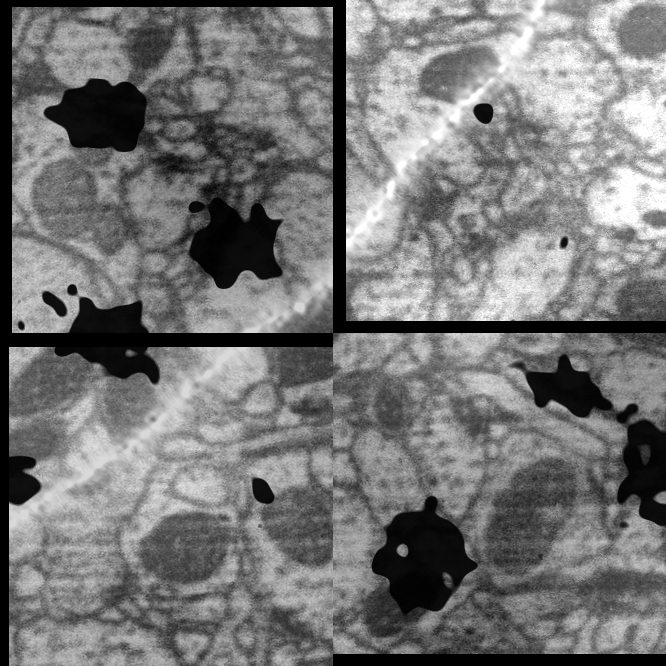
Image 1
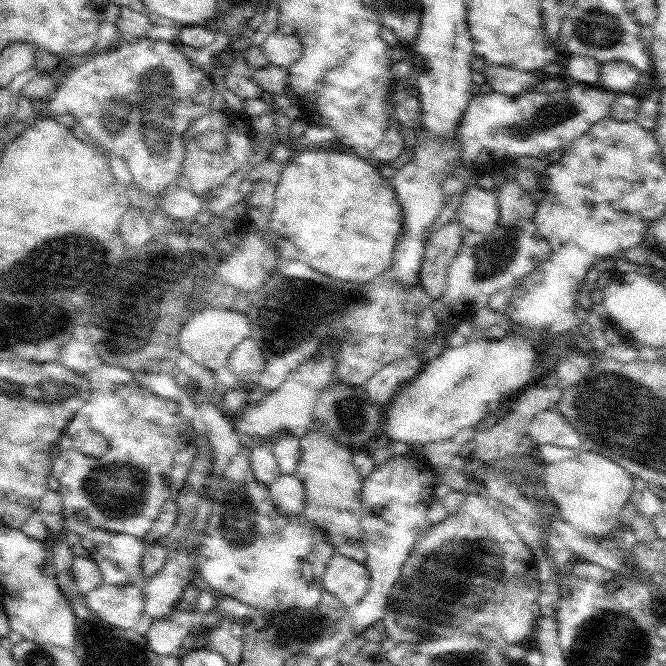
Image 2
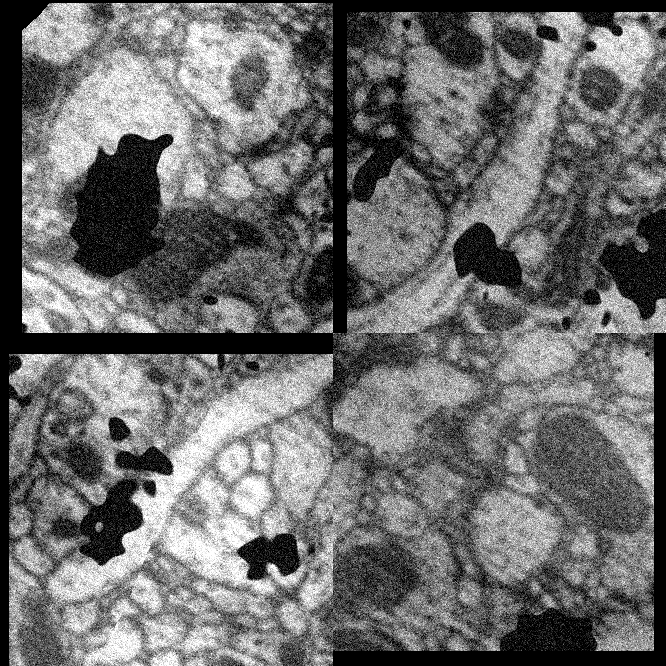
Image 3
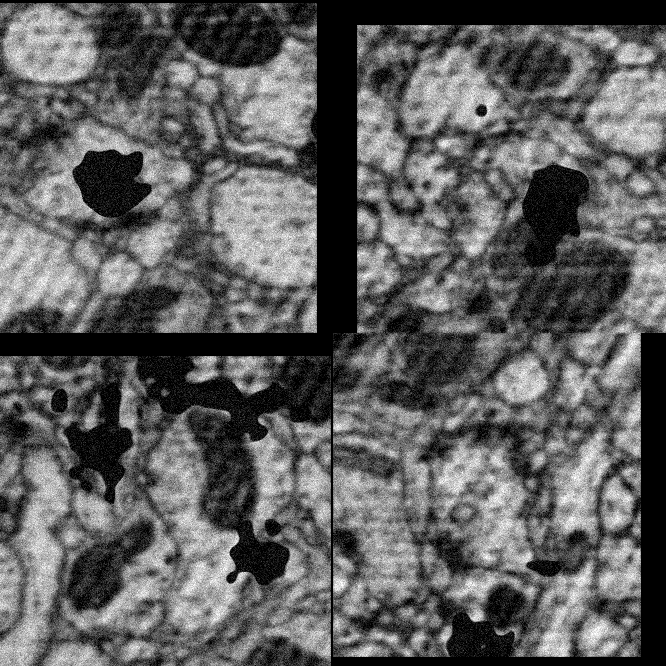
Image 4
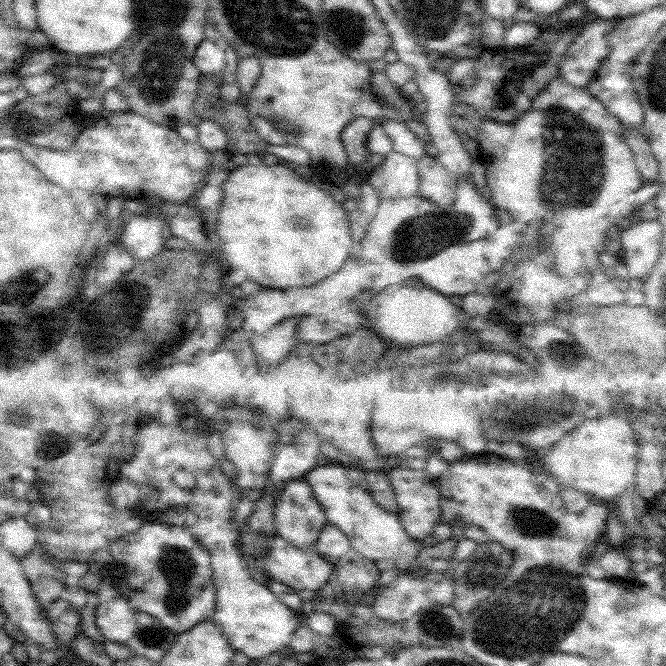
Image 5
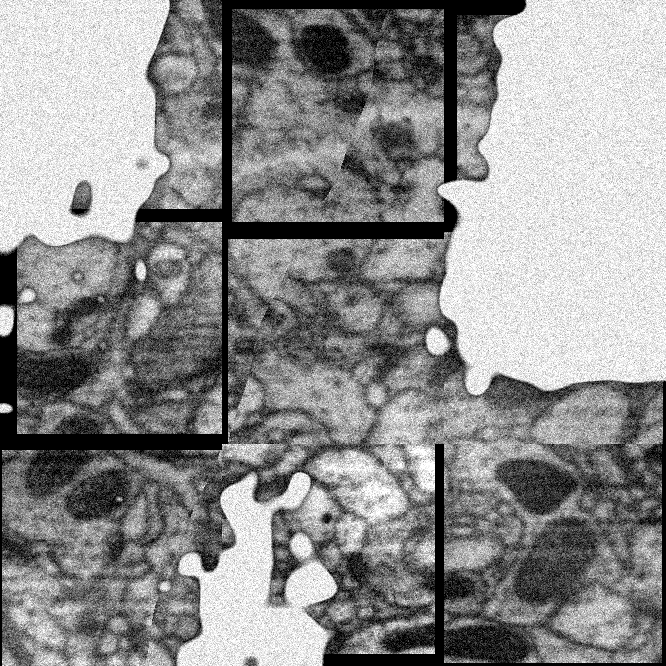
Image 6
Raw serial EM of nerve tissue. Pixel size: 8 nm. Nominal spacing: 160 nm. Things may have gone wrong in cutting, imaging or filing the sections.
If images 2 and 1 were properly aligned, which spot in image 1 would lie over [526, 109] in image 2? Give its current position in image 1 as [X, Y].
[456, 57]

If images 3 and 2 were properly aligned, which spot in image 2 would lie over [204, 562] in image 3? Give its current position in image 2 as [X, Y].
[261, 587]

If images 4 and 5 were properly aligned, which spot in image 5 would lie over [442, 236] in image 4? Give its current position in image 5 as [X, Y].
[411, 548]

